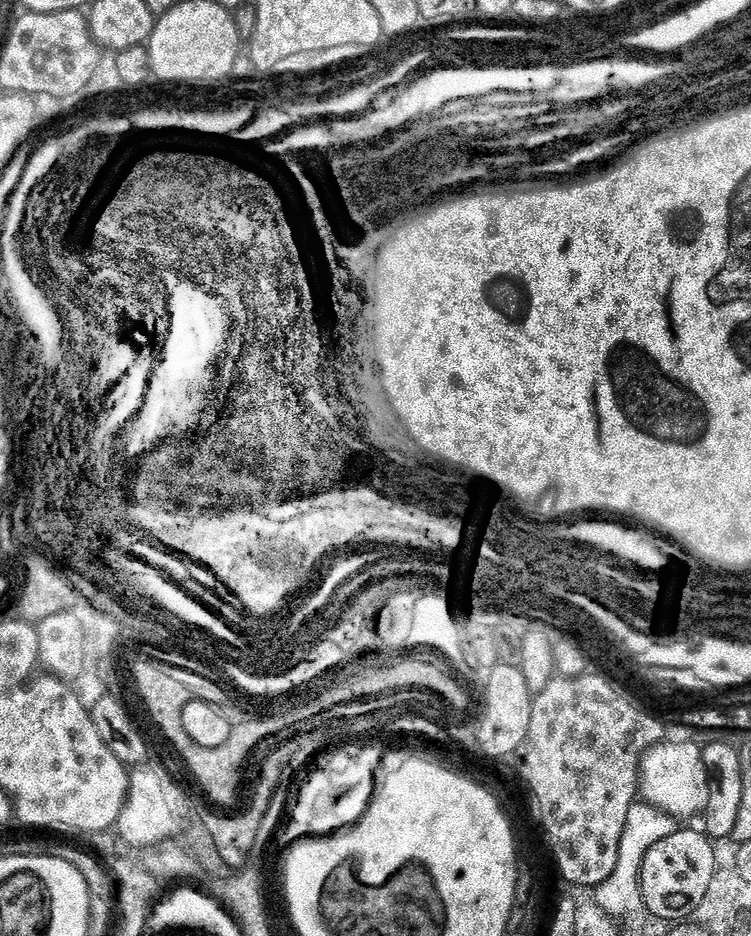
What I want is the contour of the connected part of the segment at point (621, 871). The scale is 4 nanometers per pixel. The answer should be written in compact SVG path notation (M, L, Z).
M638 800L632 804L626 822L626 830L623 831L618 866L615 867L614 874L594 890L597 902L595 905L614 916L624 916L641 911L644 908L640 884L642 862L652 846L657 845L663 838L668 838L670 834L679 830L679 821L653 804L644 800Z

